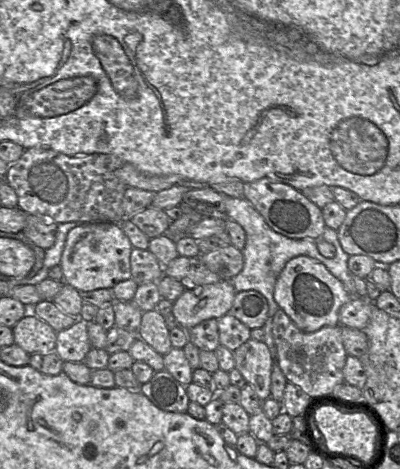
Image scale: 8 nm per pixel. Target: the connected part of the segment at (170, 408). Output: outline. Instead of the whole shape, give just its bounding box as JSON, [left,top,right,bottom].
[141,370,190,413]

